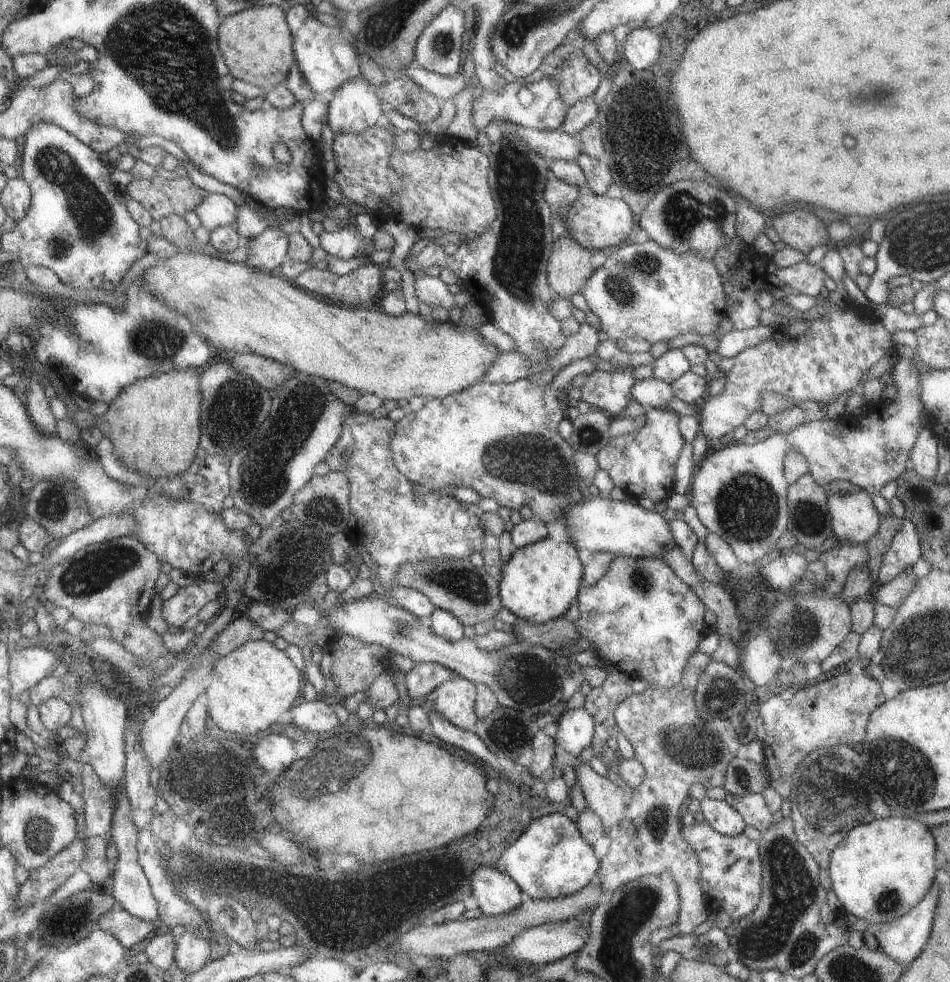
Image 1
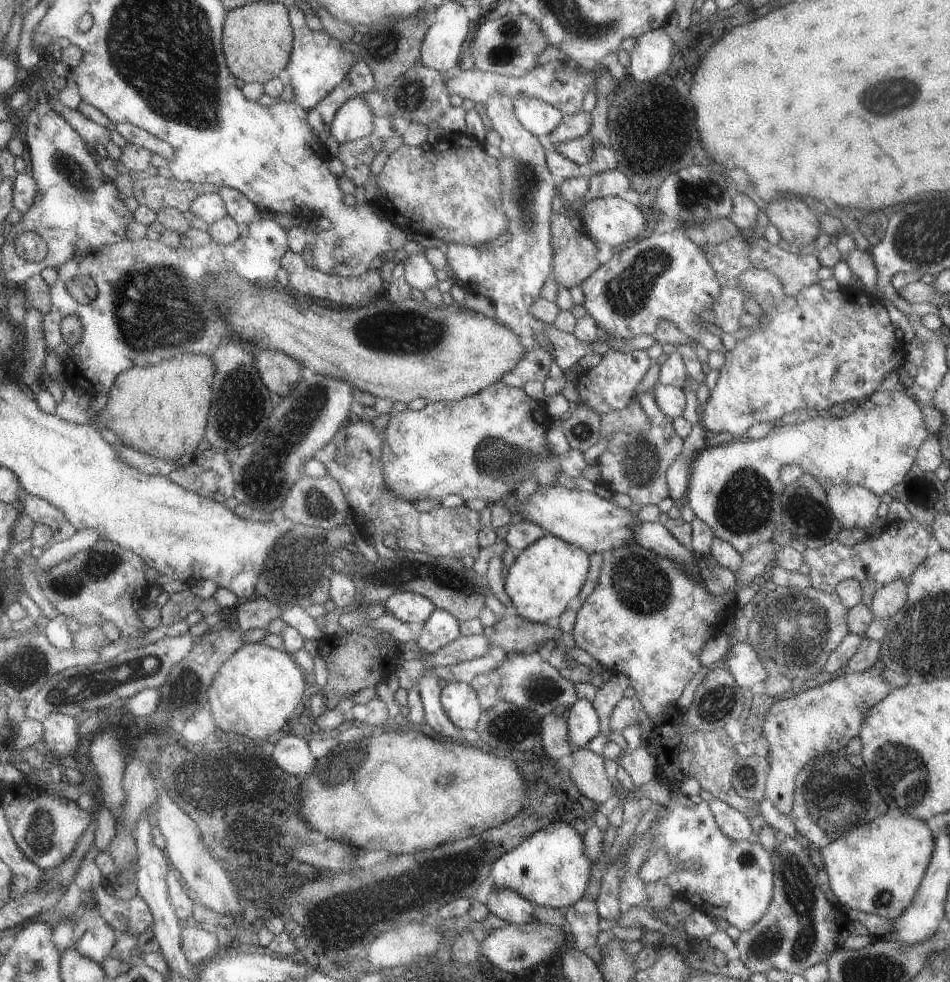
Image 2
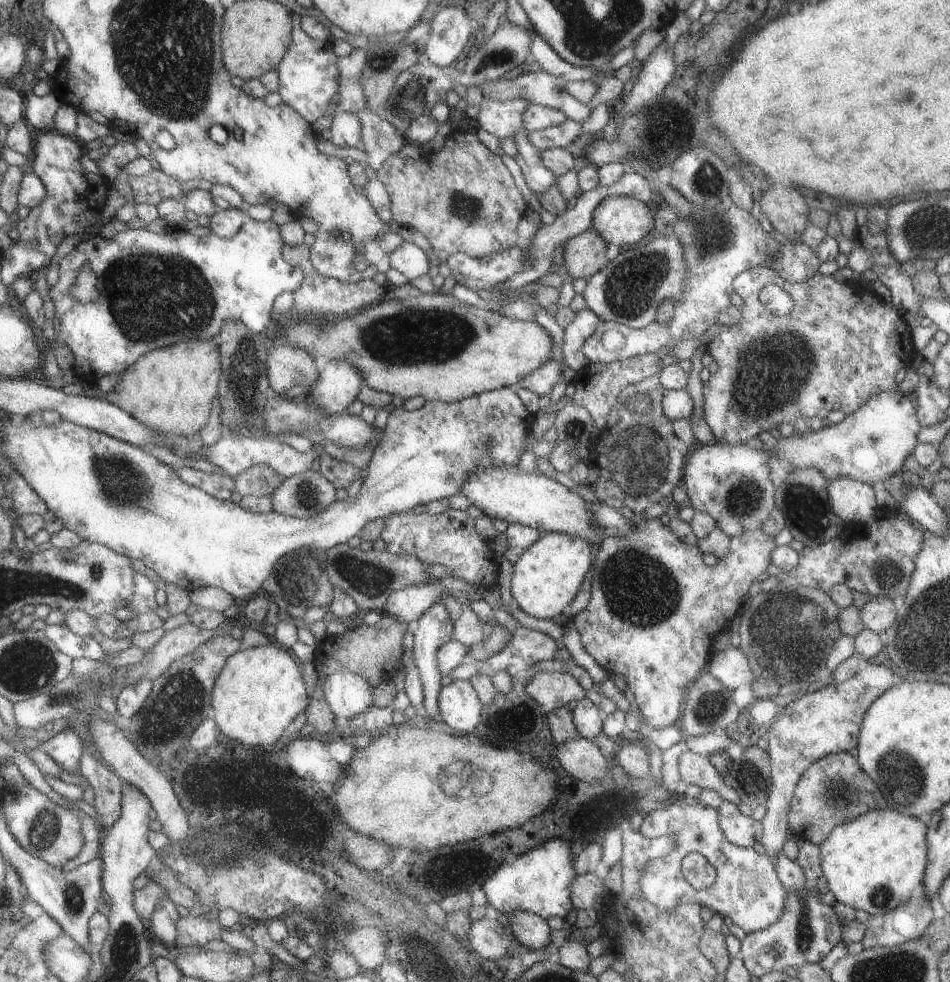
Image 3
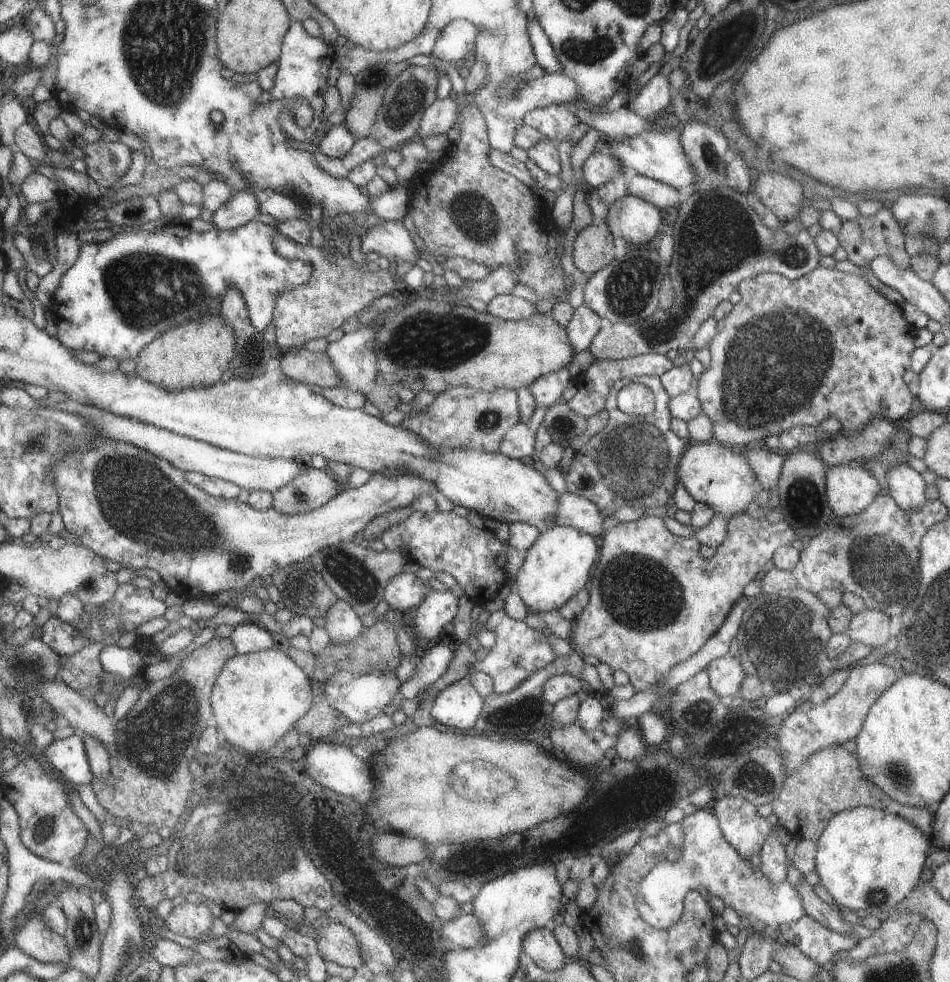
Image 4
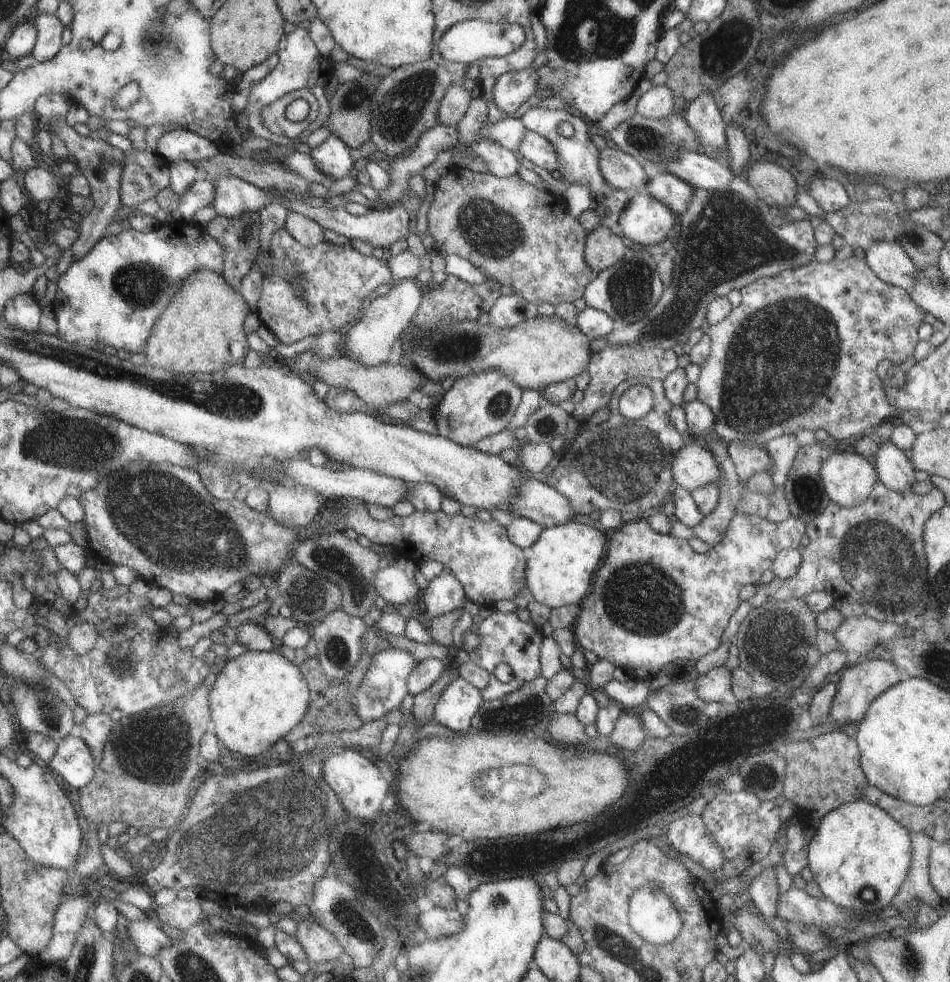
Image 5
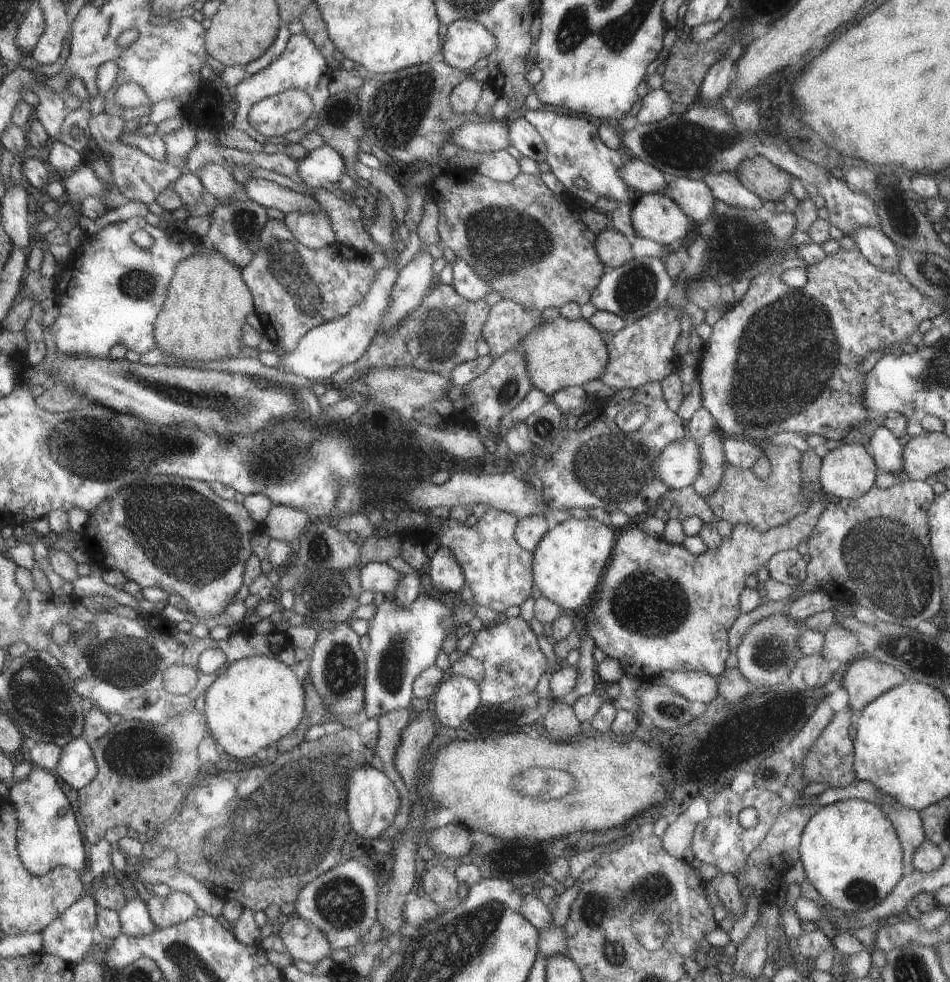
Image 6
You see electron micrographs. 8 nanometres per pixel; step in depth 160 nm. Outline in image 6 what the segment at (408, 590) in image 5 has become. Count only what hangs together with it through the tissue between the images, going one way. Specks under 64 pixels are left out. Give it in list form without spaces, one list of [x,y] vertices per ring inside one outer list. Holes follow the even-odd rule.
[[[382,560],[369,563],[360,570],[360,581],[364,590],[381,592],[385,597],[394,597],[403,573],[395,570]]]

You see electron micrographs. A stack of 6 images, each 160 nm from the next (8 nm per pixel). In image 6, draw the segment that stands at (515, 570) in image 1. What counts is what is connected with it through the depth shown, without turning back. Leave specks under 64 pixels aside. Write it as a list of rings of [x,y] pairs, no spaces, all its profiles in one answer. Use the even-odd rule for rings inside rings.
[[[539,515],[519,519],[515,526],[515,539],[521,548],[533,552],[533,582],[540,596],[556,604],[562,612],[572,613],[597,589],[615,536],[611,526],[591,517],[567,518],[547,529],[544,517]]]

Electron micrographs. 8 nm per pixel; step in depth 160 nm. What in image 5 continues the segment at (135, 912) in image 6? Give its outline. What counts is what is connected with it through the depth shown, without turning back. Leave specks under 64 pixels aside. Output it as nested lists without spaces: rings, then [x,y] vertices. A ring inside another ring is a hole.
[[[149,918],[128,921],[126,931],[140,955],[156,957],[165,945],[169,946],[172,944],[171,934],[167,934],[167,931],[161,930]]]

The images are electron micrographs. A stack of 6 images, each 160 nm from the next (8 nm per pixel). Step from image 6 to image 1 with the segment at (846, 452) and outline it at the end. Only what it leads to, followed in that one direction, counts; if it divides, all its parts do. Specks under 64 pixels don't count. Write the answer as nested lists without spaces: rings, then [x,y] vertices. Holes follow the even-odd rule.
[[[860,489],[847,494],[836,491],[828,493],[826,506],[830,518],[831,531],[839,541],[850,544],[862,544],[875,534],[878,528],[878,514],[871,499],[867,492]]]

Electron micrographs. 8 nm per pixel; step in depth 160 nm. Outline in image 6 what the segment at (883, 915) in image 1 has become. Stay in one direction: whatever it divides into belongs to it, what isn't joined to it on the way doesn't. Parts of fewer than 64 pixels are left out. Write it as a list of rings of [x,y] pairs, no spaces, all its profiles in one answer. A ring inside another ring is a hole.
[[[843,799],[822,806],[801,831],[798,859],[825,904],[851,914],[878,905],[903,876],[896,832],[879,805]]]

